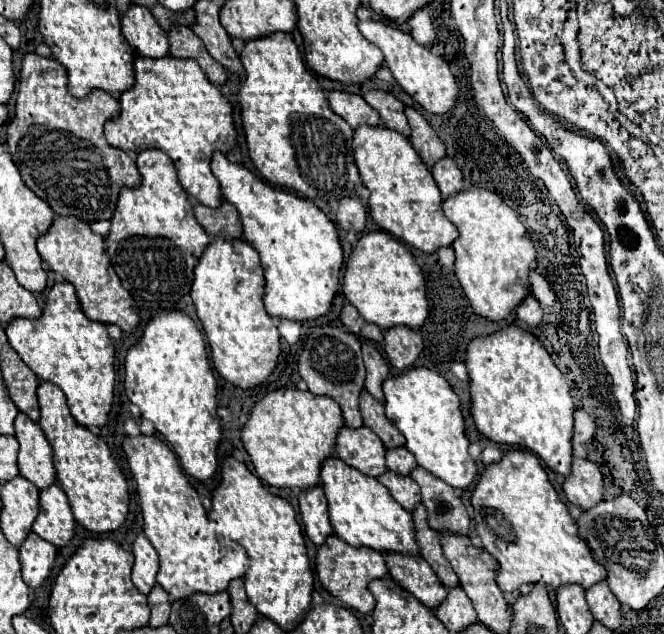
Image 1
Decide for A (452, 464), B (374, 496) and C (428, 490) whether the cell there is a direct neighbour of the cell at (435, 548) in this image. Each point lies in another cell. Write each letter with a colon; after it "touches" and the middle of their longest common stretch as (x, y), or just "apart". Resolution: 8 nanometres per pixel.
A: apart
B: touches (415, 534)
C: touches (427, 519)

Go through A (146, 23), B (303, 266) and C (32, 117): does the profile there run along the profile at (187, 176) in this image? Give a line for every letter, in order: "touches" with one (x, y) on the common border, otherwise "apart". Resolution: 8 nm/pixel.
A: touches (151, 58)
B: touches (213, 172)
C: touches (104, 131)

